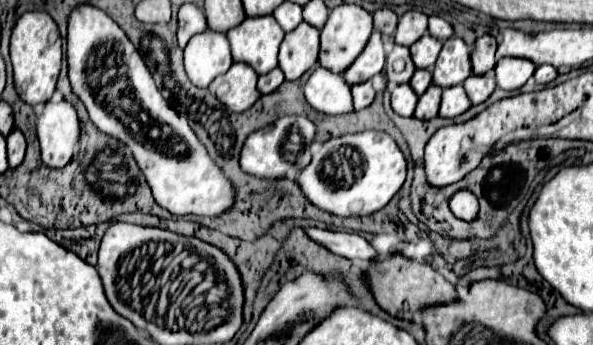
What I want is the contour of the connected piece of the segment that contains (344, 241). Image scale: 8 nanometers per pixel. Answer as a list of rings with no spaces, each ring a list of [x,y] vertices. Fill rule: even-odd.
[[[311,227],[311,229],[307,229],[307,235],[313,237],[317,243],[325,245],[329,251],[343,255],[347,259],[361,259],[361,261],[375,261],[377,259],[377,251],[373,249],[373,245],[357,233],[345,233],[345,231],[333,233],[327,229]]]

